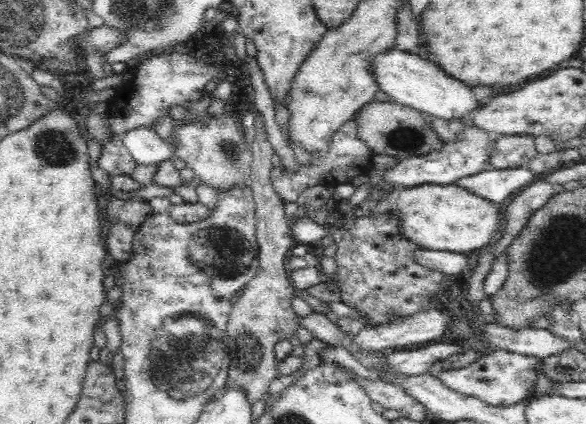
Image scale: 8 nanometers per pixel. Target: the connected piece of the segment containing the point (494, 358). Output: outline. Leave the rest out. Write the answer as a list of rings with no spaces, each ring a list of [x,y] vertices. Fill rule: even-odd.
[[[493,350],[480,354],[473,365],[467,365],[459,370],[443,369],[437,379],[449,390],[477,397],[488,405],[505,407],[519,403],[525,397],[533,396],[538,376],[545,374],[544,363],[545,359],[513,354],[506,350]],[[449,375],[457,375],[457,381],[445,381],[449,379]]]

